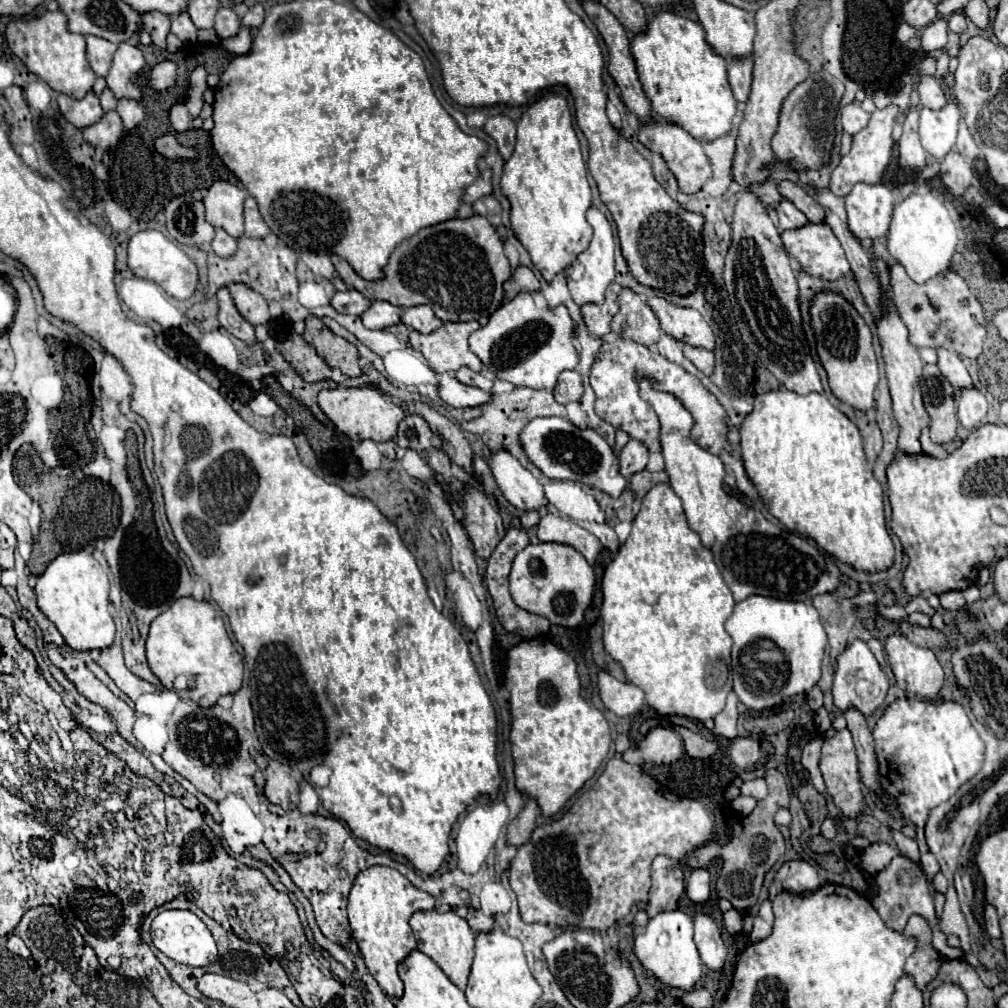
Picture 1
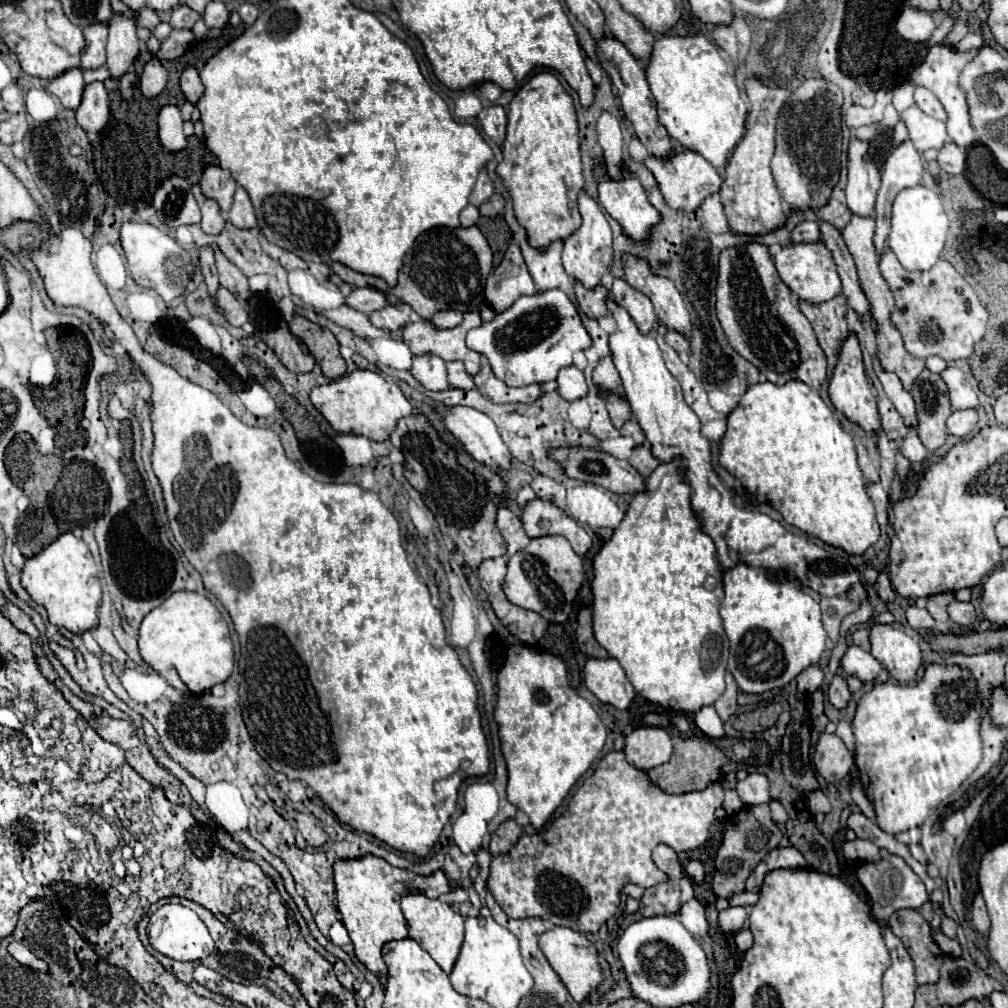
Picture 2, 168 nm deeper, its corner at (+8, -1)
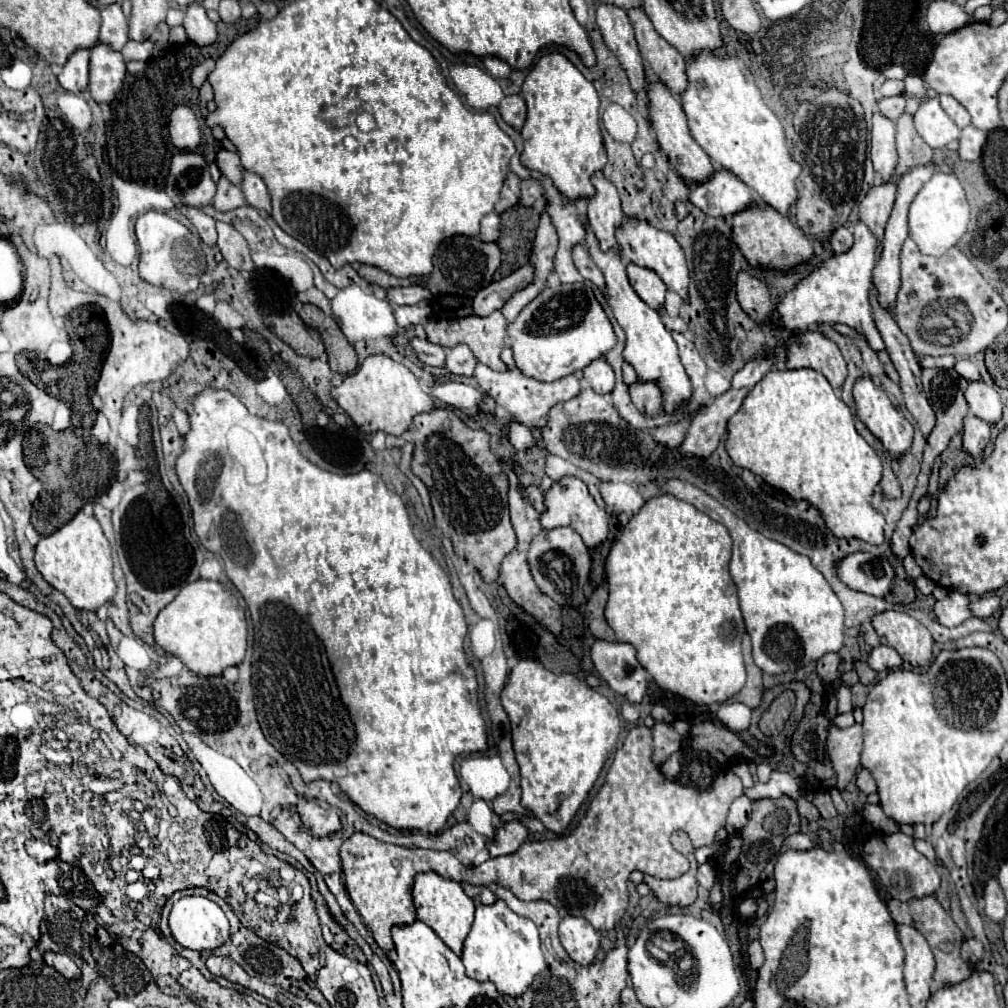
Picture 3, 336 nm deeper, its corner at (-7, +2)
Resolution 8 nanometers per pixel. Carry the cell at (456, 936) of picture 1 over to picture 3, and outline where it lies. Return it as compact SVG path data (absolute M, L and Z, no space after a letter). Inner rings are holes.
M435 871L417 873L415 883L413 883L413 903L417 909L417 917L423 923L427 923L453 953L461 955L463 941L471 929L473 913L475 913L475 903L471 897L465 895L465 891L461 889L461 883L447 879L447 877L441 877Z

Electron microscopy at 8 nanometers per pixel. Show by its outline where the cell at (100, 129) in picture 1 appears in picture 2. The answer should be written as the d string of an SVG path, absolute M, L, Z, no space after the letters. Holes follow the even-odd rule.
M102 82L86 84L84 98L80 108L76 110L76 120L84 132L100 132L110 120L108 108L108 92Z

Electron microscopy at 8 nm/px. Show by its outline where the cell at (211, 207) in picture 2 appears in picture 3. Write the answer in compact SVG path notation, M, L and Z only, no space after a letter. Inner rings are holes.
M221 175L219 183L217 183L217 193L213 197L213 205L215 205L217 211L237 209L237 207L245 205L243 191L237 185L231 185L231 181L227 181L227 177Z

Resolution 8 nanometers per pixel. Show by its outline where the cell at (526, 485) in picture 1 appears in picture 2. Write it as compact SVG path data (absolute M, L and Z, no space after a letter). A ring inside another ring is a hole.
M466 406L444 408L444 424L454 438L470 452L470 456L484 464L500 470L510 470L510 452L502 442L496 424L482 412Z

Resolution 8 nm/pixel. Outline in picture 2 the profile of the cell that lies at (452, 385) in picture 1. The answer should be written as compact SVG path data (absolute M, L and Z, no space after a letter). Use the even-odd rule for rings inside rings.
M434 354L414 356L414 366L410 372L430 392L446 392L452 388L452 384L448 384L446 362Z

